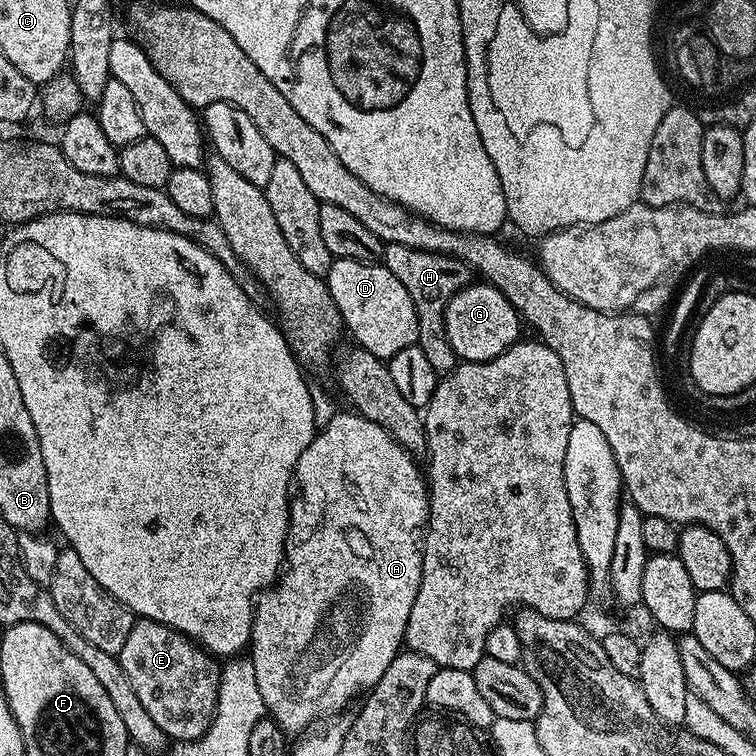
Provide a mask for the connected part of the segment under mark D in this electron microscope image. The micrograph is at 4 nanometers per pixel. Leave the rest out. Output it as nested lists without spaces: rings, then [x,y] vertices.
[[[333,259],[326,277],[326,283],[334,302],[340,311],[345,329],[350,333],[357,345],[379,360],[387,362],[398,350],[406,350],[406,346],[418,341],[418,314],[414,310],[414,302],[410,294],[406,294],[406,286],[390,274],[383,263],[363,264],[353,260]]]

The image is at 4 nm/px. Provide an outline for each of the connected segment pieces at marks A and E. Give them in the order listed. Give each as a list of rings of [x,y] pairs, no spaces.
[[[347,410],[348,412],[340,412],[337,416],[332,416],[328,420],[328,425],[321,427],[317,431],[316,436],[310,442],[310,446],[306,446],[306,450],[302,450],[302,454],[296,463],[296,470],[294,473],[294,495],[290,500],[290,507],[288,510],[288,537],[284,543],[284,562],[282,571],[275,584],[267,589],[257,599],[254,605],[254,613],[252,615],[252,638],[250,641],[250,655],[254,662],[254,678],[258,678],[258,690],[262,693],[262,702],[266,709],[267,715],[276,721],[279,728],[286,734],[304,734],[313,727],[315,720],[320,720],[323,716],[332,716],[339,708],[344,708],[351,702],[352,696],[367,693],[378,682],[378,678],[382,678],[382,674],[386,674],[386,666],[390,666],[390,662],[394,662],[394,658],[399,656],[404,644],[404,631],[408,625],[410,618],[410,610],[414,606],[414,598],[420,589],[422,582],[422,558],[424,557],[424,550],[422,541],[424,533],[428,526],[428,485],[426,483],[425,473],[415,464],[413,453],[407,452],[402,445],[400,445],[391,434],[382,426],[378,426],[378,422],[370,422],[365,416],[357,416],[355,411]]]
[[[140,618],[133,623],[118,659],[146,714],[154,718],[169,741],[201,740],[216,712],[221,669],[217,657],[178,630]]]

